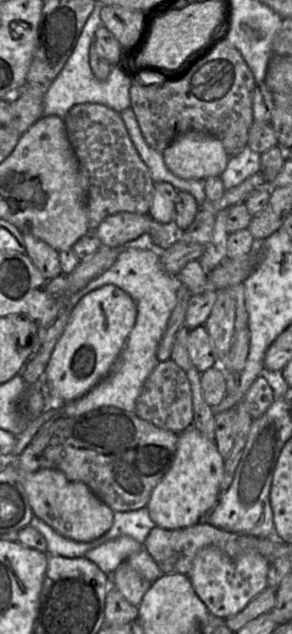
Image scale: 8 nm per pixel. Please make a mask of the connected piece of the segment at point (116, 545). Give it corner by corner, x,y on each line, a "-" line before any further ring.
124,535
87,551
84,557
95,563
106,575
111,575
131,554
142,548
142,544

